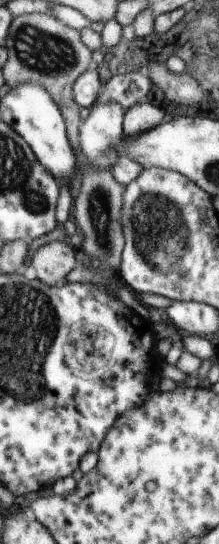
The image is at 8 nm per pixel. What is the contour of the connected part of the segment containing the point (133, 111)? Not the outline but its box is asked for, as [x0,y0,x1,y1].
[122,101,165,137]

